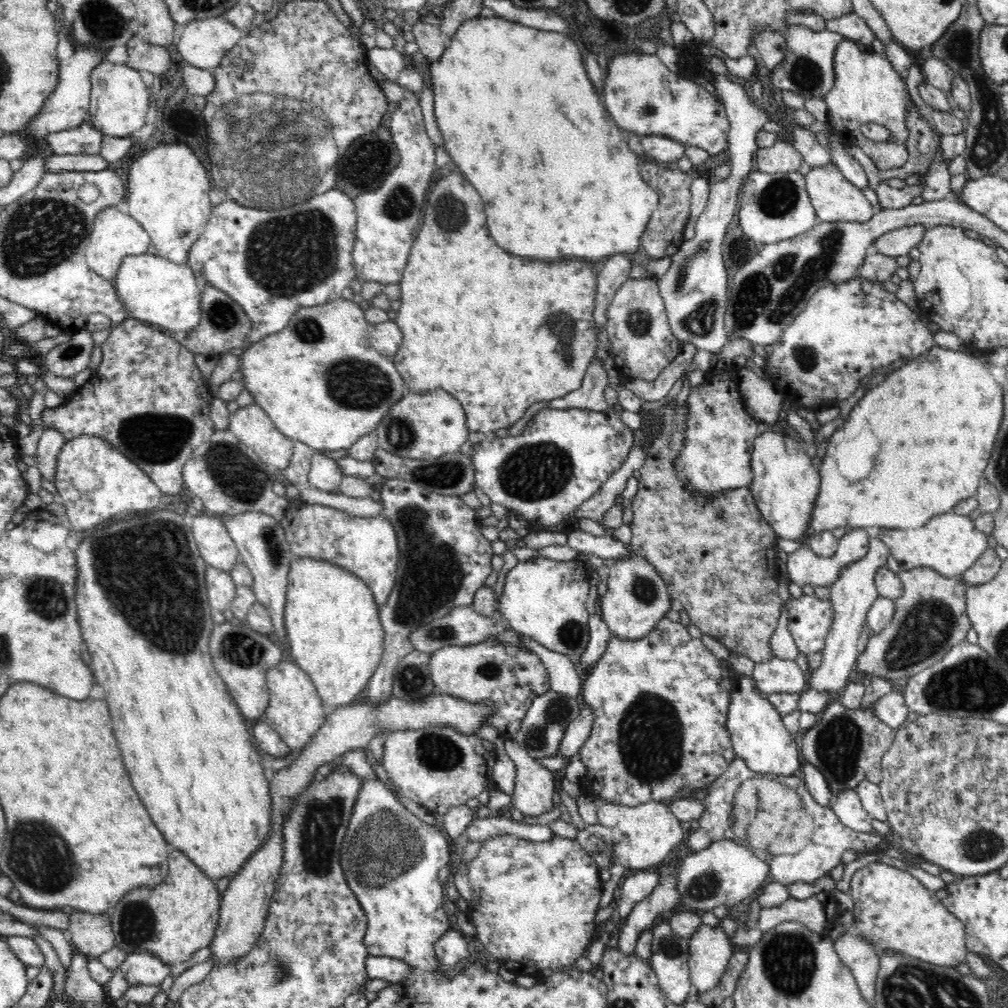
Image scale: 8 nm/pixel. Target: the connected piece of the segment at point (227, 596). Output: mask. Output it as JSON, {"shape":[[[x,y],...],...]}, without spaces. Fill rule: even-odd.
{"shape":[[[206,565],[205,581],[211,608],[221,612],[228,609],[236,594],[236,585],[231,574]]]}

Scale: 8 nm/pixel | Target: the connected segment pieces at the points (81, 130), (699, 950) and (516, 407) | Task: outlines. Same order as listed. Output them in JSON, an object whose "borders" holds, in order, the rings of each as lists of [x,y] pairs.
{"borders":[[[[84,121],[78,128],[54,132],[44,137],[48,150],[56,155],[95,155],[102,144],[102,131],[98,131],[90,121]]],[[[704,924],[688,942],[690,982],[700,994],[708,992],[720,984],[733,946],[721,928],[710,928]]],[[[449,173],[434,185],[432,184],[430,191],[426,193],[426,201],[422,210],[423,220],[414,236],[412,250],[410,250],[402,280],[399,282],[401,305],[394,322],[402,331],[402,344],[392,361],[402,375],[406,387],[414,393],[425,394],[442,388],[463,406],[469,432],[482,432],[487,437],[494,437],[496,432],[505,431],[517,421],[522,420],[530,405],[564,398],[570,392],[582,387],[586,370],[590,362],[594,360],[596,348],[598,348],[596,323],[592,317],[594,300],[596,300],[597,276],[592,271],[592,266],[583,264],[582,261],[575,260],[575,258],[559,262],[542,262],[506,252],[492,238],[488,225],[486,225],[487,216],[484,208],[484,201],[480,193],[459,173]]]]}

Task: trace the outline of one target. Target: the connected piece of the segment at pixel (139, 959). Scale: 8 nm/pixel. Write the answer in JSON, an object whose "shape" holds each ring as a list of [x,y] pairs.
{"shape":[[[151,952],[126,954],[120,971],[129,986],[158,986],[170,976],[170,965]]]}

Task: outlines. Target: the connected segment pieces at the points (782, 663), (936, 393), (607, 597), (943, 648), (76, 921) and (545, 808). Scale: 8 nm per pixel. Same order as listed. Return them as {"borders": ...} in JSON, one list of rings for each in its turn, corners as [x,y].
{"borders":[[[[776,658],[754,666],[755,686],[763,694],[788,692],[801,694],[807,690],[806,674],[795,661]]],[[[935,345],[926,353],[922,353],[908,364],[904,364],[900,370],[890,374],[880,386],[866,392],[866,396],[860,400],[860,404],[852,410],[848,422],[842,430],[835,430],[828,442],[825,442],[826,452],[820,466],[820,492],[816,496],[816,504],[812,508],[811,526],[800,540],[810,535],[817,535],[822,531],[832,531],[836,528],[850,526],[852,529],[866,527],[880,527],[886,529],[902,529],[903,531],[918,529],[925,526],[934,516],[947,514],[965,498],[974,498],[978,494],[980,478],[984,475],[984,468],[989,466],[989,459],[994,448],[994,440],[1001,428],[1005,404],[1003,403],[1003,388],[1005,378],[1001,372],[997,372],[991,366],[982,363],[975,353],[963,353],[955,350],[946,350]]],[[[634,554],[626,560],[615,560],[609,568],[607,592],[600,598],[598,609],[613,636],[622,640],[640,640],[666,616],[672,598],[667,583],[644,557]]],[[[912,568],[898,573],[904,587],[904,594],[894,601],[894,618],[892,622],[878,633],[871,632],[865,651],[857,656],[855,672],[863,672],[884,679],[900,680],[910,678],[922,670],[930,669],[941,662],[952,650],[952,646],[960,644],[966,638],[966,632],[972,628],[972,621],[966,613],[967,584],[960,578],[946,578],[931,568]]],[[[72,910],[67,934],[74,950],[89,958],[102,956],[115,946],[115,935],[108,914]]],[[[503,737],[503,745],[516,767],[516,784],[509,807],[530,817],[552,812],[553,772],[544,768],[512,738]]]]}

